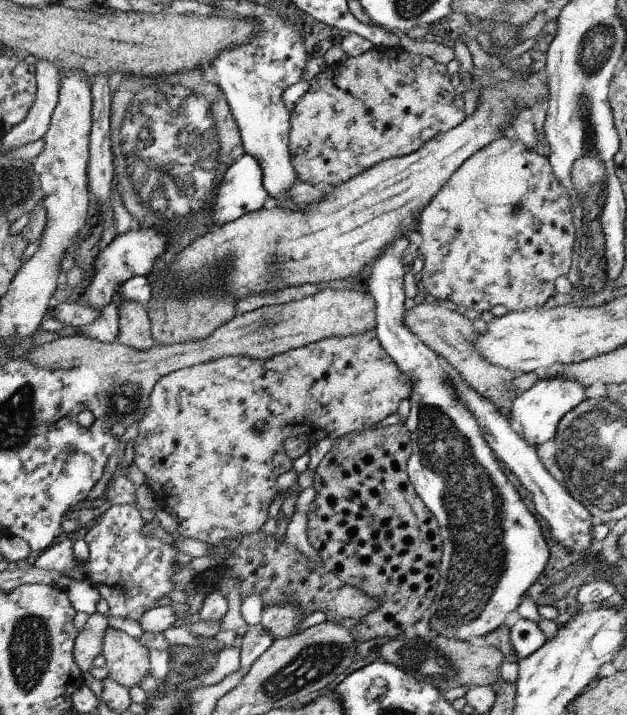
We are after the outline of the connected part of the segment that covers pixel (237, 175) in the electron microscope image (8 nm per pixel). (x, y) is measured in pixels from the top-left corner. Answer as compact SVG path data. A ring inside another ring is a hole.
M241 155L233 164L229 165L229 168L225 170L225 174L222 174L219 186L214 187L213 196L215 196L215 200L213 200L213 206L211 206L209 222L214 227L235 220L243 214L249 214L253 210L261 209L263 202L267 200L268 194L261 184L259 162L255 162L255 158Z

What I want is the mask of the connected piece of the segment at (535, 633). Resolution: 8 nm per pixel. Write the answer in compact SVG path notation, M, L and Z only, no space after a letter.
M519 618L509 628L509 642L518 659L527 658L546 638L533 621Z

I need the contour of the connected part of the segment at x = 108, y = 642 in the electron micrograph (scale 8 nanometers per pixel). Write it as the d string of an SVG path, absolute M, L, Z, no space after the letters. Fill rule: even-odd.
M107 627L101 643L101 656L105 660L107 677L123 688L137 686L142 678L150 675L148 651L125 632Z

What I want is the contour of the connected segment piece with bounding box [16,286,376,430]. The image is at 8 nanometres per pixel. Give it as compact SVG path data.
M364 286L362 288L360 291L323 288L300 300L261 306L240 316L234 316L227 324L219 326L199 342L169 346L154 344L149 350L140 351L127 348L118 340L104 343L74 335L59 337L43 344L31 343L29 352L16 360L31 362L33 366L47 370L86 367L96 372L100 383L97 398L107 403L107 420L111 422L111 426L120 424L125 430L143 418L149 406L148 396L153 385L170 372L203 364L219 356L247 356L255 360L267 360L275 354L309 345L322 338L374 335L372 331L376 322L372 309L375 302Z

